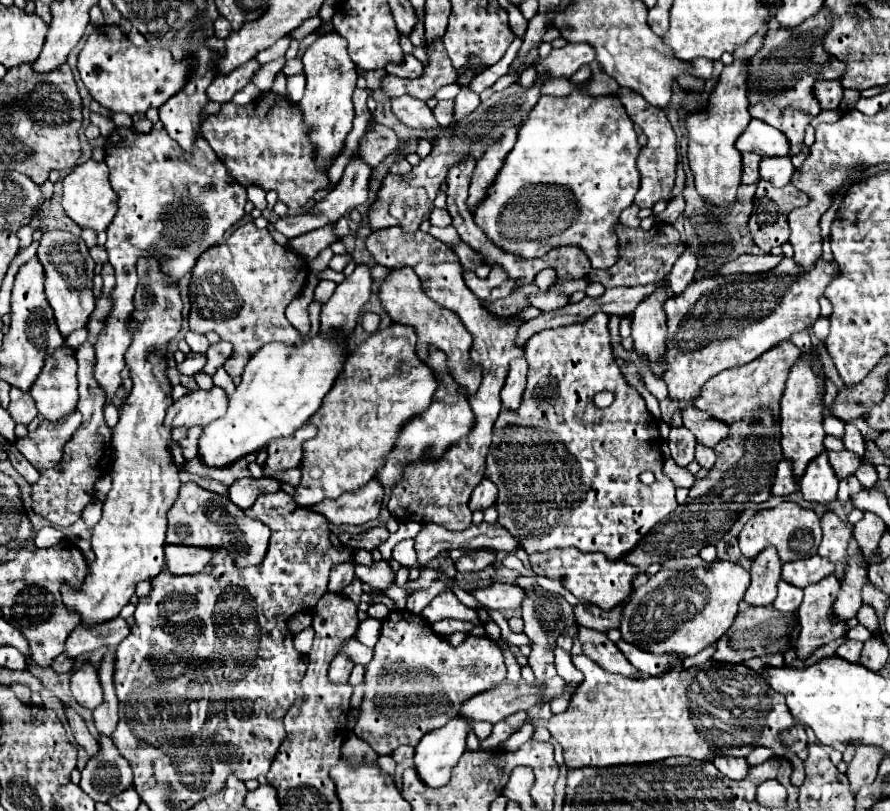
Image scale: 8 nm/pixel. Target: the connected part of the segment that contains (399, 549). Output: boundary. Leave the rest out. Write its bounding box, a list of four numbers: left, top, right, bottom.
[393,539,417,567]

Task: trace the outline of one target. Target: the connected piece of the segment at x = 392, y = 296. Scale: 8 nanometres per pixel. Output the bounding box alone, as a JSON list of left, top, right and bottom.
[381,269,481,397]

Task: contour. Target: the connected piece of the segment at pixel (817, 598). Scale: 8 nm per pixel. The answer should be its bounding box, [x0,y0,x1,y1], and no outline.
[795,575,847,657]

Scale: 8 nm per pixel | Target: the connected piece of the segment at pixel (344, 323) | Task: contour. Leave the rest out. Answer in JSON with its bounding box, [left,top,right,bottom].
[321,263,373,335]

